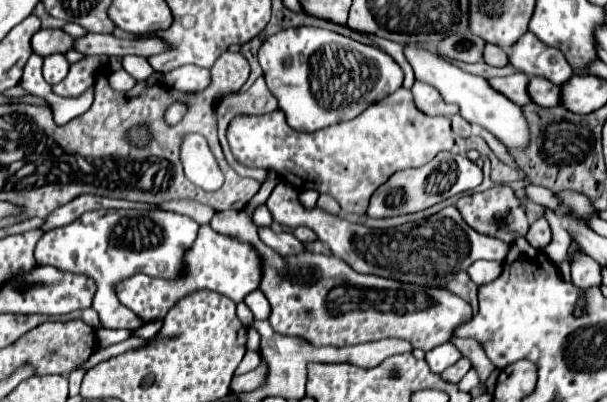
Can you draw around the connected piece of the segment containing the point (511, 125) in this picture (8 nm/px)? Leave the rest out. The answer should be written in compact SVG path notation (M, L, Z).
M404 46L404 56L410 62L416 80L434 86L446 102L458 104L460 114L470 124L478 124L478 126L490 130L508 148L518 148L518 146L524 148L526 146L528 124L522 116L522 110L514 102L506 100L506 96L502 96L500 92L494 92L494 88L490 88L490 84L484 78L468 74L462 68L458 68L458 66L434 56L432 52L428 52L424 48L418 48L418 46Z

